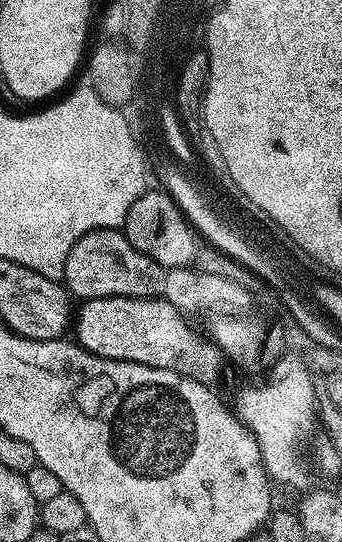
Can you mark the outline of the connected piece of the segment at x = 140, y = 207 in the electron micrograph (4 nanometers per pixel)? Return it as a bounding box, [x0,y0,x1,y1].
[121,190,197,269]

